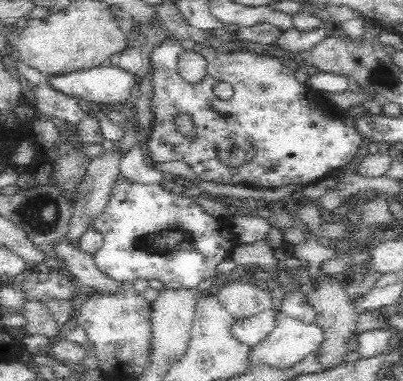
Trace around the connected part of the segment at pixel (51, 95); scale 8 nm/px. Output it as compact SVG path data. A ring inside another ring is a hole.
M41 75L40 82L33 89L35 95L35 111L41 114L41 118L54 117L67 123L81 122L86 112L79 106L79 98L59 92L49 86L45 75Z

